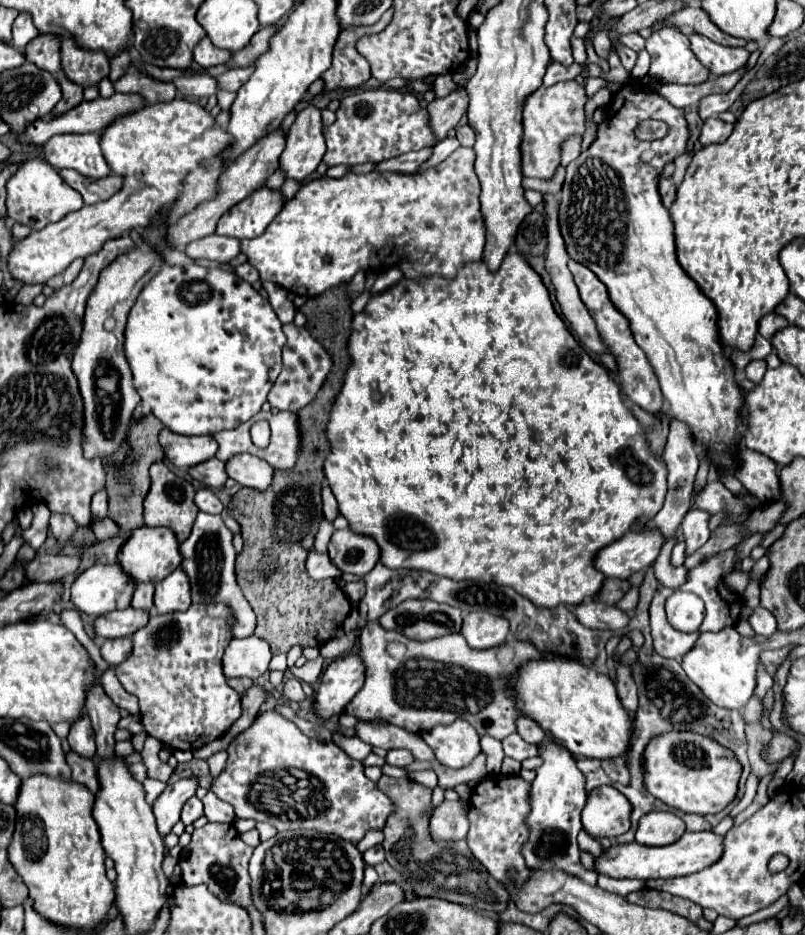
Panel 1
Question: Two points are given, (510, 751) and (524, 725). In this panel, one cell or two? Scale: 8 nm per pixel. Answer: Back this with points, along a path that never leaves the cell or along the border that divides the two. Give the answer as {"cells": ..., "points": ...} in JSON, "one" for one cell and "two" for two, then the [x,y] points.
{"cells":"two","points":[[516,732],[528,744],[538,746]]}

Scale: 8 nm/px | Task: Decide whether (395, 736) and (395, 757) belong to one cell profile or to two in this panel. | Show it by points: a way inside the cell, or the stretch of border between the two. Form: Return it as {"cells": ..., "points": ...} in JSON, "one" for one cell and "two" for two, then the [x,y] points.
{"cells":"two","points":[[388,752],[391,749],[396,748],[408,749],[415,756],[416,760]]}

